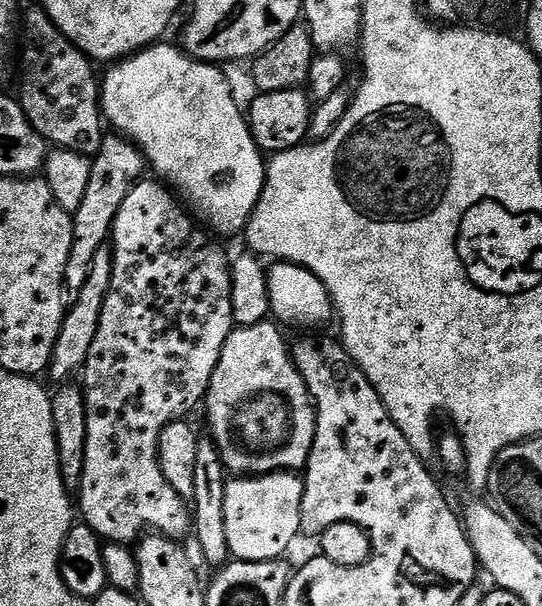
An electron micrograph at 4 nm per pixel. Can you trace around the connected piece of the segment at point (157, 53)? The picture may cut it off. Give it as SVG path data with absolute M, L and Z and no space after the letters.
M154 43L110 68L113 70L99 85L100 112L108 124L110 121L117 128L114 130L120 136L140 149L151 169L158 173L158 178L166 177L161 179L168 182L172 192L202 226L208 227L214 234L240 234L249 224L249 217L261 198L265 186L266 158L249 134L246 114L235 105L224 72L216 64L195 60L176 44L165 44Z

